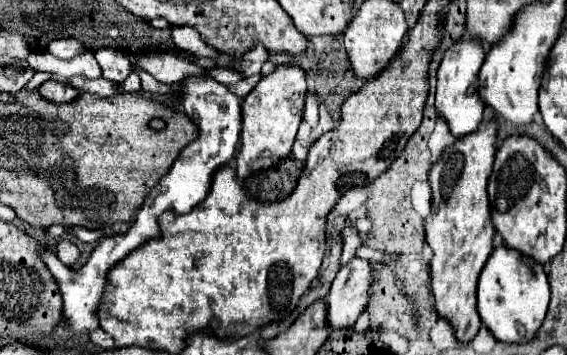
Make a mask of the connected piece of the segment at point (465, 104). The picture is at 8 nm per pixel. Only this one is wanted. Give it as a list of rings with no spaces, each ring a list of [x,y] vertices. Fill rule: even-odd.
[[[461,38],[445,52],[443,62],[437,70],[437,94],[435,94],[437,116],[441,116],[447,122],[455,138],[463,138],[475,132],[481,124],[485,106],[481,104],[481,98],[477,94],[477,74],[479,74],[483,60],[485,60],[483,44],[477,42],[475,38],[469,38],[469,40]]]

